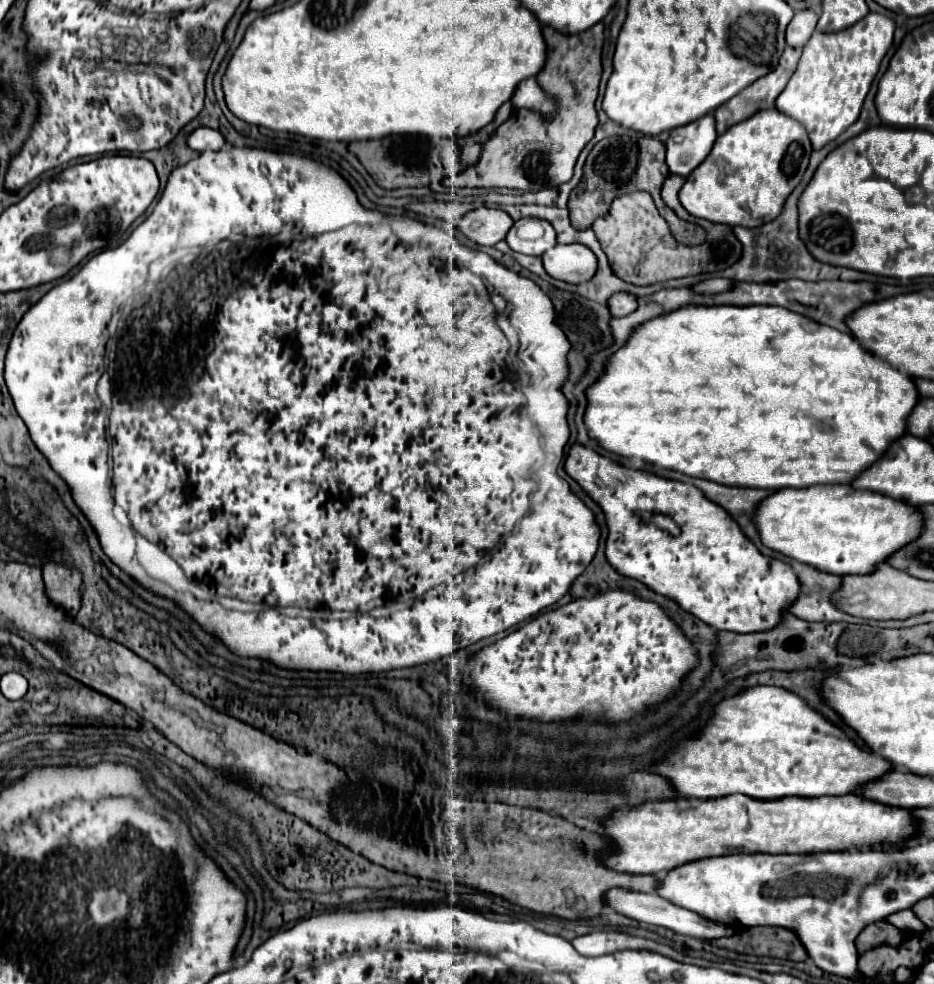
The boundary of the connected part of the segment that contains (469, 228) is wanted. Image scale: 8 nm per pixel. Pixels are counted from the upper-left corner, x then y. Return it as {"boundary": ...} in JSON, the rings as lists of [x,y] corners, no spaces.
{"boundary":[[[476,208],[456,222],[456,230],[478,246],[494,246],[512,224],[514,220],[500,208]]]}

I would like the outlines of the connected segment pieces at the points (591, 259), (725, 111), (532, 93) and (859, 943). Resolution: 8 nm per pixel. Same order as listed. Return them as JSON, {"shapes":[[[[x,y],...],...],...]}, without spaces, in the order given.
{"shapes":[[[[556,244],[542,256],[544,270],[570,284],[582,284],[596,272],[596,256],[584,244]]],[[[788,46],[784,50],[776,70],[762,76],[760,80],[756,80],[754,84],[744,88],[740,94],[736,94],[732,100],[722,104],[714,114],[716,116],[716,132],[724,134],[724,130],[728,130],[730,126],[754,116],[760,110],[772,108],[774,100],[778,98],[778,94],[784,90],[790,76],[794,74],[796,64],[800,60],[800,52],[802,52],[800,48]]],[[[530,76],[530,78],[524,78],[524,80],[518,84],[518,88],[516,88],[516,92],[514,92],[514,96],[512,96],[510,102],[512,102],[516,108],[532,108],[532,110],[544,114],[546,118],[554,116],[554,110],[556,110],[554,100],[550,100],[550,98],[542,92],[542,88],[536,84],[536,80],[534,80],[532,76]]],[[[882,920],[882,922],[870,924],[868,928],[864,928],[864,932],[860,932],[856,940],[856,948],[858,948],[858,954],[864,954],[870,948],[876,948],[882,944],[898,948],[902,942],[904,942],[904,932],[892,926],[888,920]]]]}

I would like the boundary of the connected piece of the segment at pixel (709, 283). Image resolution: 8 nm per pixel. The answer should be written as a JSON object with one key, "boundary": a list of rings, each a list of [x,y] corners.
{"boundary":[[[714,278],[714,280],[706,280],[700,282],[698,286],[694,286],[696,292],[724,292],[724,288],[730,288],[732,280],[724,280],[724,278]]]}

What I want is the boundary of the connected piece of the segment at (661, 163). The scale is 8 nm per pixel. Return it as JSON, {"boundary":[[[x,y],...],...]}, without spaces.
{"boundary":[[[624,134],[624,136],[612,138],[612,140],[604,138],[604,140],[596,142],[592,152],[586,158],[582,180],[572,190],[570,200],[568,200],[572,226],[576,230],[586,230],[592,226],[592,222],[596,218],[600,218],[608,212],[614,198],[618,198],[622,194],[636,192],[636,190],[646,190],[652,194],[660,216],[670,224],[670,232],[680,244],[686,244],[686,246],[702,244],[706,238],[704,230],[692,222],[680,220],[660,198],[660,188],[662,188],[664,180],[668,178],[668,166],[666,166],[664,154],[666,154],[664,144],[652,136],[628,136],[628,134]]]}

